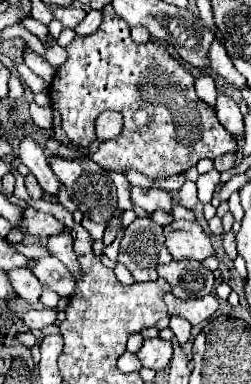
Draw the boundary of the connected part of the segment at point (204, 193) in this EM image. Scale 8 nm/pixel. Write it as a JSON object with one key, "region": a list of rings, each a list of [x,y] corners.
{"region":[[[210,170],[208,174],[202,174],[198,178],[198,198],[202,204],[208,204],[212,200],[212,194],[214,194],[214,188],[216,184],[220,182],[220,172],[218,170]]]}

